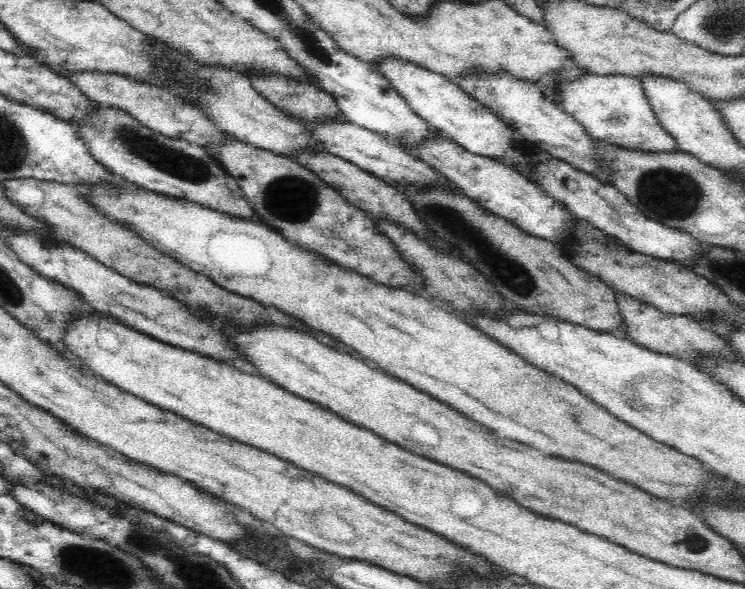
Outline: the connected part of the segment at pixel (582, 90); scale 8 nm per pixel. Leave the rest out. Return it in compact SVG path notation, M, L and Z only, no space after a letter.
M580 74L572 80L554 80L554 95L562 110L576 119L588 137L605 140L628 150L672 152L678 150L674 137L659 123L642 93L636 77L620 74Z

